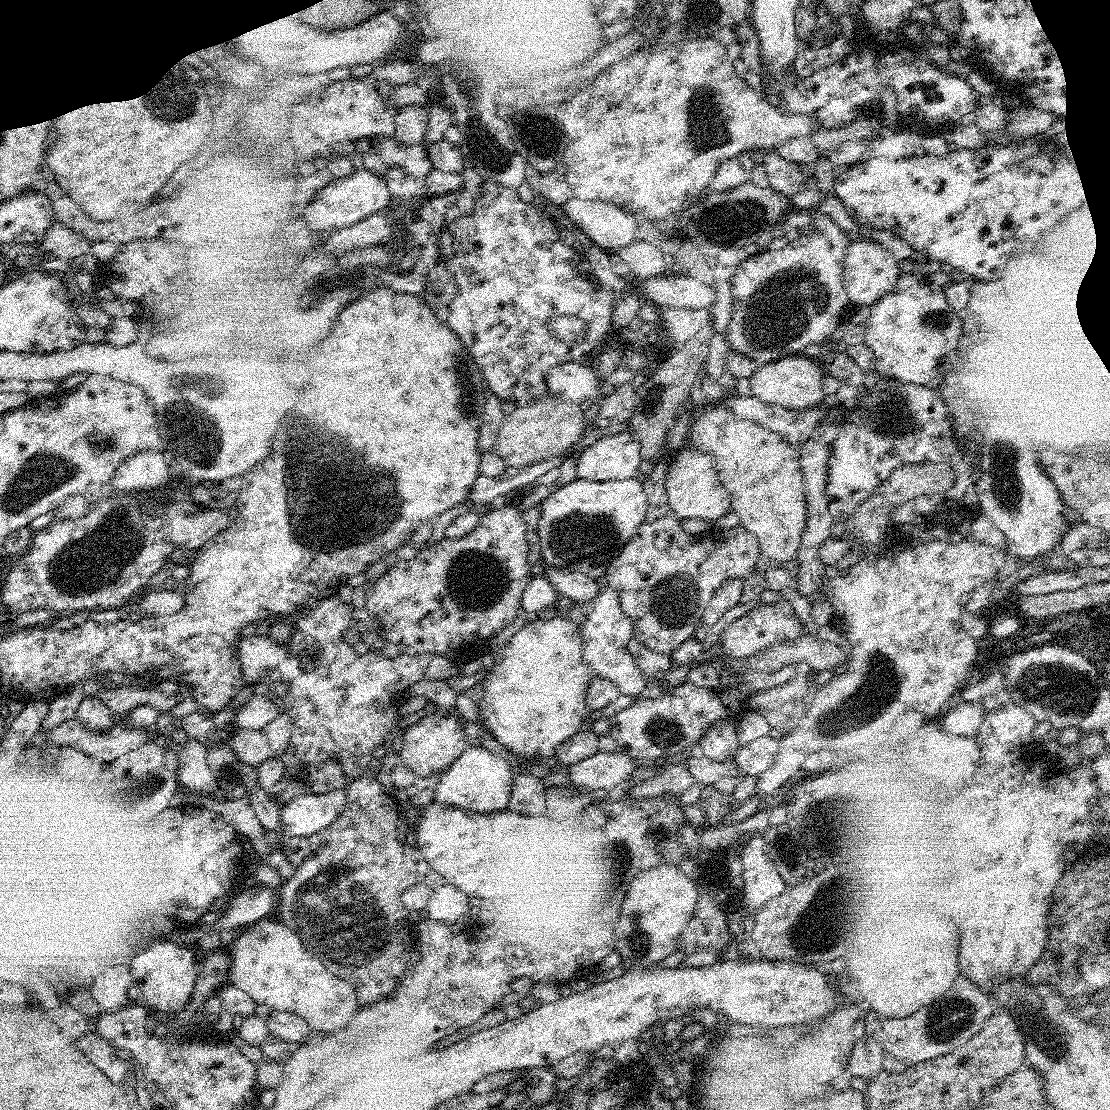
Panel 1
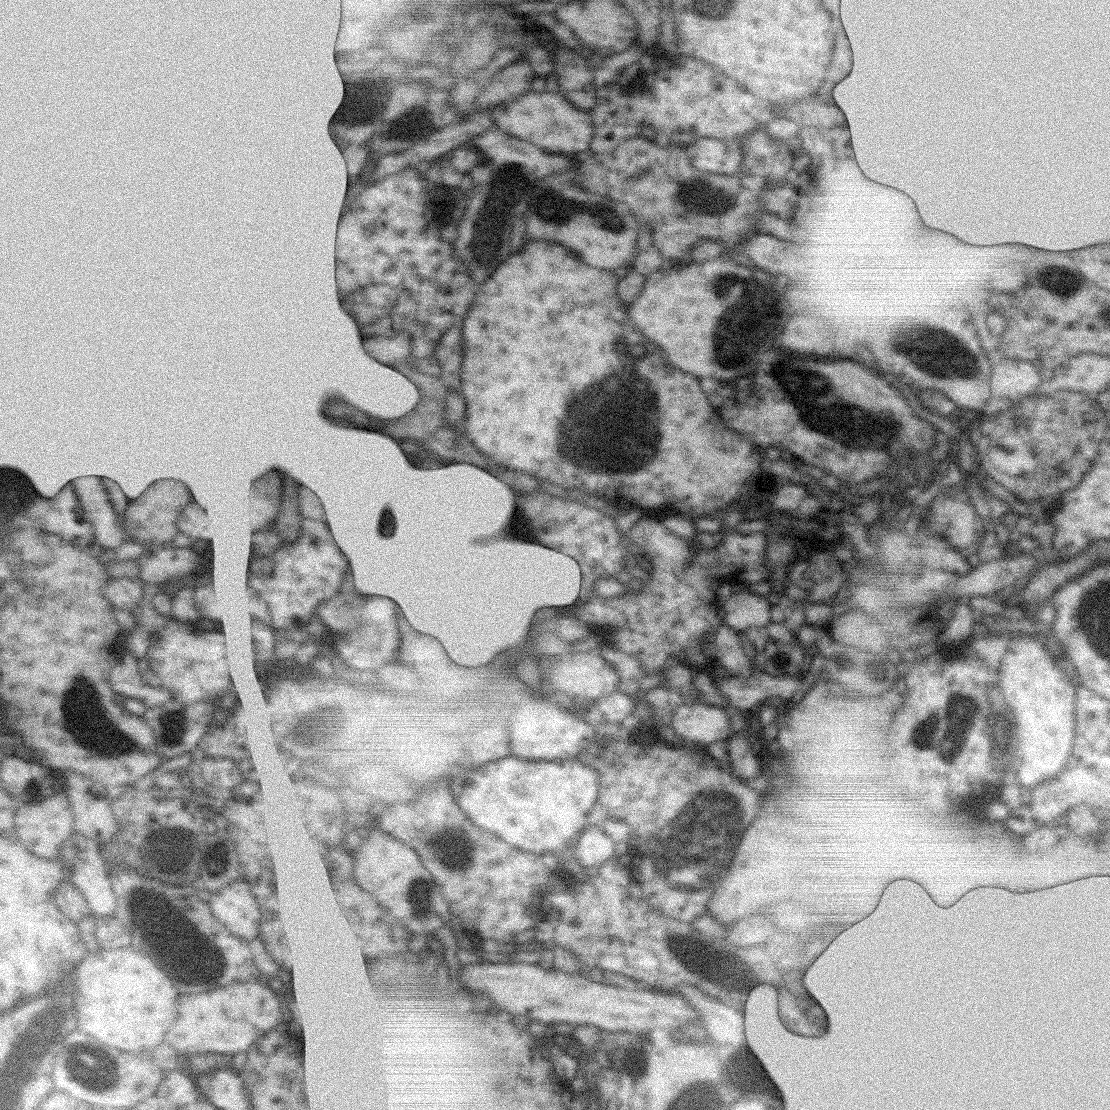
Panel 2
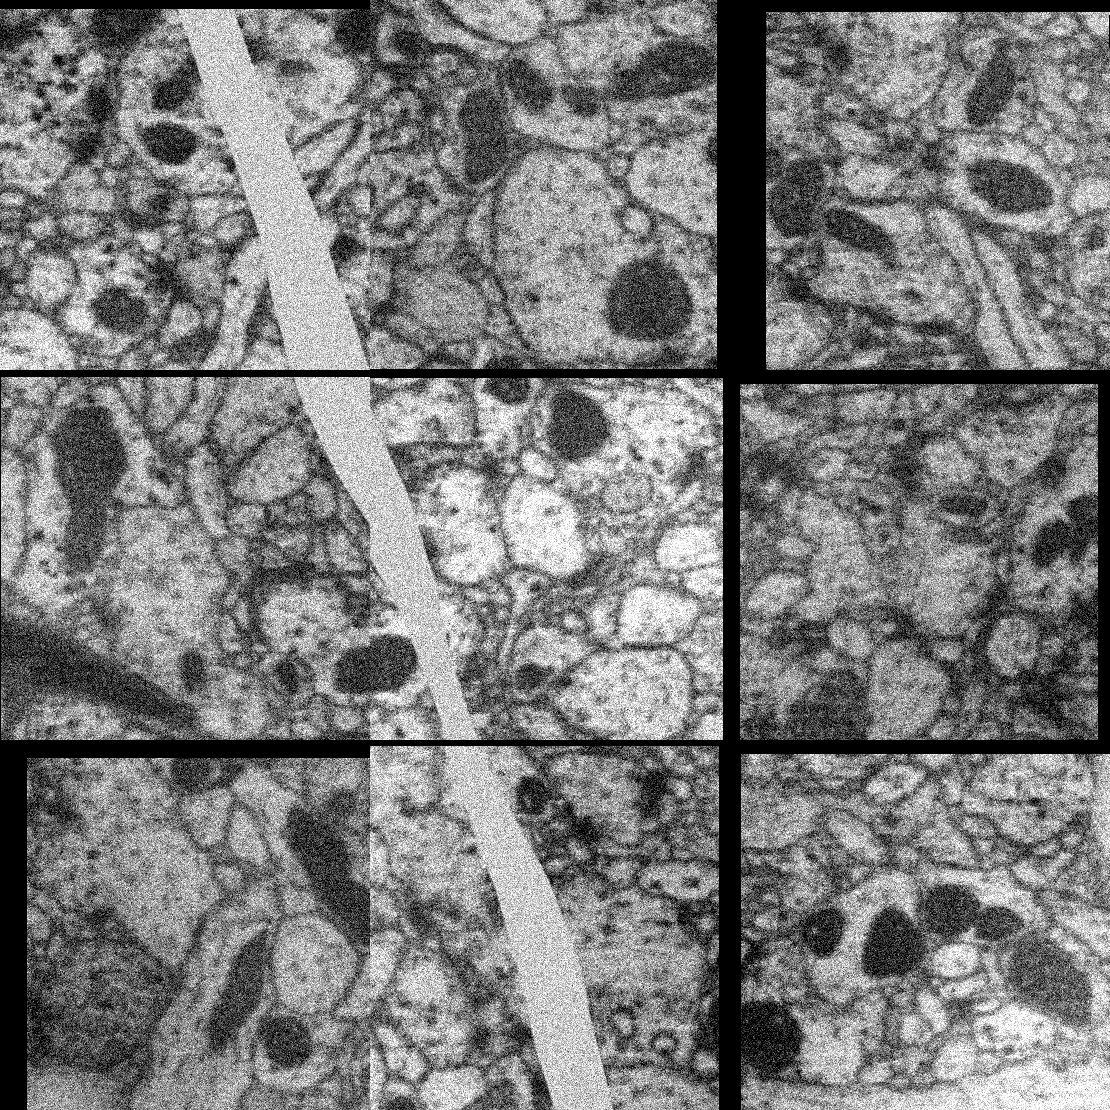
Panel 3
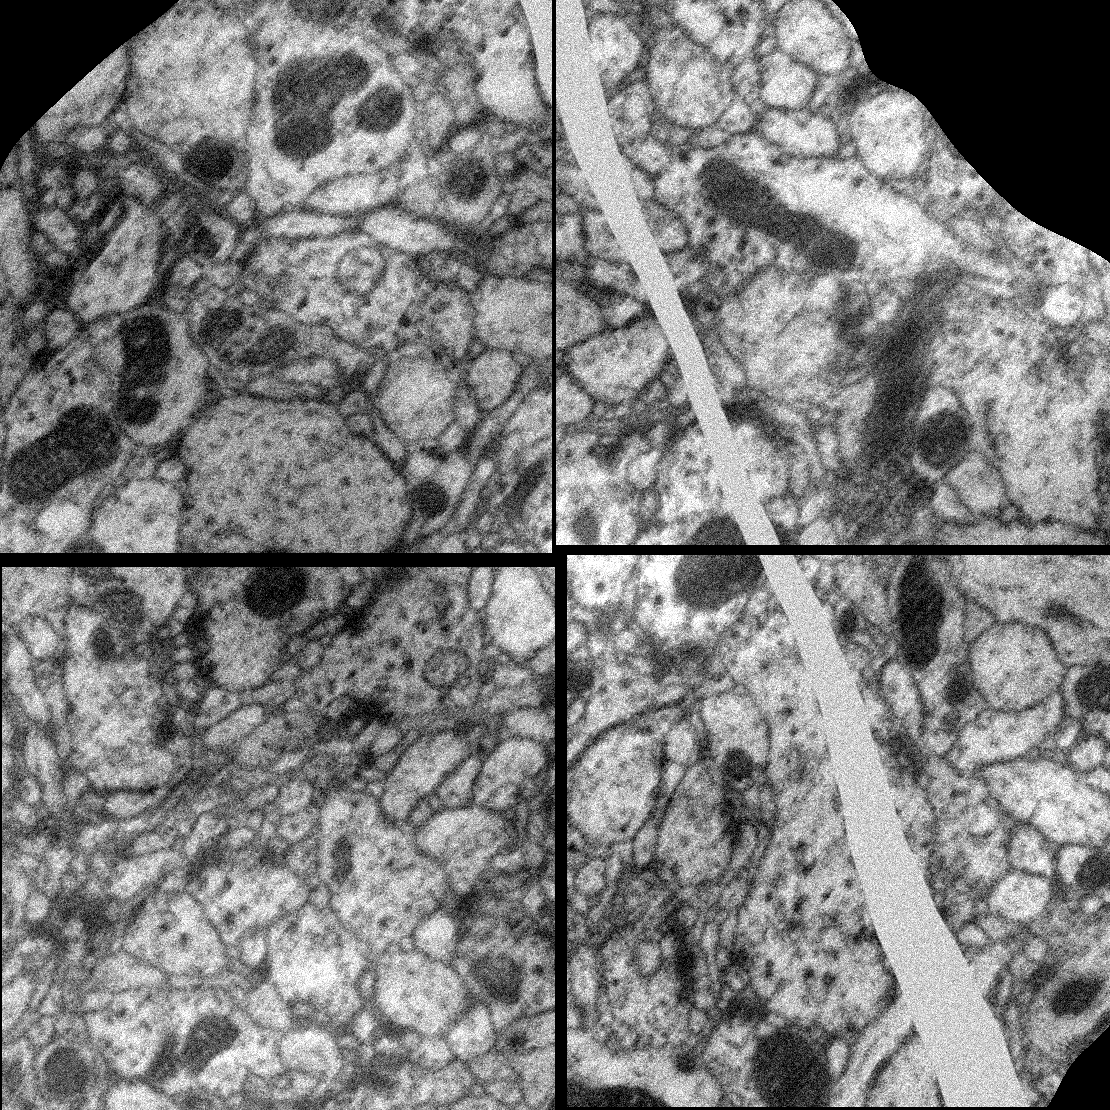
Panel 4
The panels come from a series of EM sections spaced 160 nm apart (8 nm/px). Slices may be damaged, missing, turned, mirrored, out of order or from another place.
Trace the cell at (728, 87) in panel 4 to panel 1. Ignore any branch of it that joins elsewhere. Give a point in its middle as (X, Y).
(913, 331)

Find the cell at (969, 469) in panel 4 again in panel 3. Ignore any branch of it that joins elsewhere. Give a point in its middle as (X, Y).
(206, 814)

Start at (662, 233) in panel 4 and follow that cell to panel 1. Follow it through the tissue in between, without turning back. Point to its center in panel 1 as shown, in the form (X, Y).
(795, 383)

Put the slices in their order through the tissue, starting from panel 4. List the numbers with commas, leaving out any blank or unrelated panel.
4, 3, 2, 1

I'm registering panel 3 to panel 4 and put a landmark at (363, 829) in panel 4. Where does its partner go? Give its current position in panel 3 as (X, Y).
(804, 531)

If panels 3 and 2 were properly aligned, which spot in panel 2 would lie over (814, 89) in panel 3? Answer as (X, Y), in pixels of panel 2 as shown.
(787, 222)

